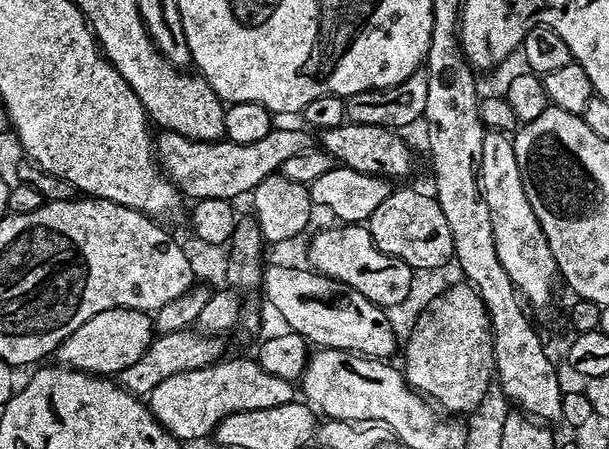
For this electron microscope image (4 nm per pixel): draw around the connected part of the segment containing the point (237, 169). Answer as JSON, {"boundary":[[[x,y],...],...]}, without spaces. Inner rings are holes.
{"boundary":[[[276,126],[261,141],[253,145],[237,145],[226,141],[206,143],[200,139],[190,139],[176,131],[160,130],[154,136],[155,158],[163,172],[179,189],[180,196],[200,199],[226,199],[235,201],[238,195],[250,196],[265,177],[276,174],[289,161],[301,153],[312,150],[312,132],[298,131],[295,127]]]}

